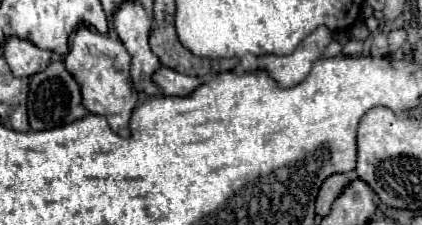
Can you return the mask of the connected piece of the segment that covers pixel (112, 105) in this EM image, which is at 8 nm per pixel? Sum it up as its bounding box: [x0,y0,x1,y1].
[65,26,137,138]

